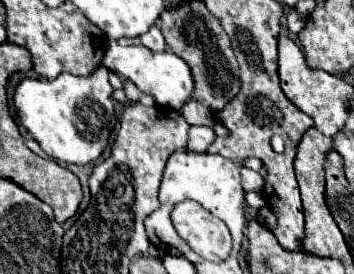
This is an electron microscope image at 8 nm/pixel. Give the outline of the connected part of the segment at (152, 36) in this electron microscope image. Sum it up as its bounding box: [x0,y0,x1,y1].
[138,25,166,51]

